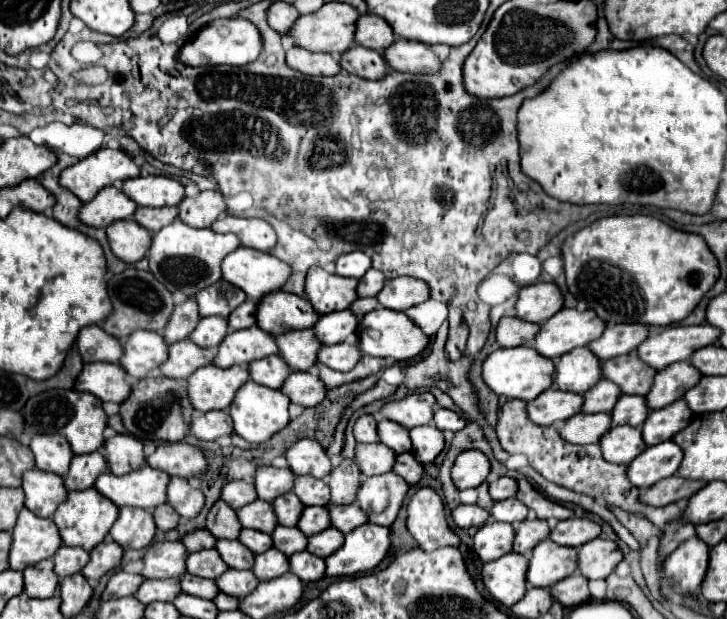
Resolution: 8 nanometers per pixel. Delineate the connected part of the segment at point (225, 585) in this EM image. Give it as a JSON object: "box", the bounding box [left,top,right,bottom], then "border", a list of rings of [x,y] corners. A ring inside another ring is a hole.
{"box":[216,569,260,597],"border":[[[228,569],[222,577],[216,579],[218,589],[226,595],[232,597],[246,597],[248,593],[252,593],[252,589],[256,589],[256,585],[260,583],[258,577],[254,577],[252,571],[238,571],[238,569]]]}

